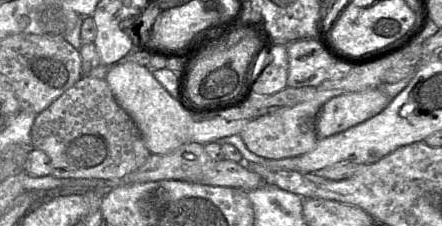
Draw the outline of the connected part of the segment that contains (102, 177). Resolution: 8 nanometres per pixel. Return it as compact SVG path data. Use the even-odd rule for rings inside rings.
M82 76L37 114L30 144L49 157L50 175L60 179L86 179L80 180L80 184L92 189L120 181L141 167L151 155L136 123L118 104L105 79L90 76Z

